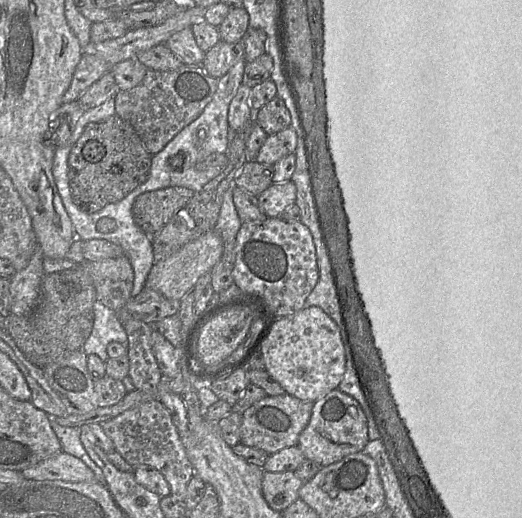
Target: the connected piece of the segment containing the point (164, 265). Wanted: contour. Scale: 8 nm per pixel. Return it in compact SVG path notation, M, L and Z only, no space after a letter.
M210 231L187 243L165 259L157 260L151 268L145 288L154 290L168 299L181 300L198 279L213 269L224 252L224 243L216 231Z

